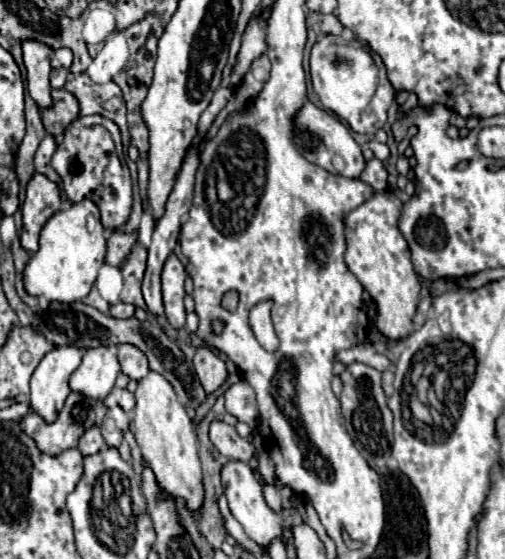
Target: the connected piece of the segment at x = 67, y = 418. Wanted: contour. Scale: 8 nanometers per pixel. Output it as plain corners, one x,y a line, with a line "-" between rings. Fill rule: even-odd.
71,393
55,423
47,425
41,417
35,417
35,413
29,411
21,421
21,427
31,439
35,439
41,453
59,457
67,449
77,449
81,435
93,425
93,421
93,401
79,397
79,393

